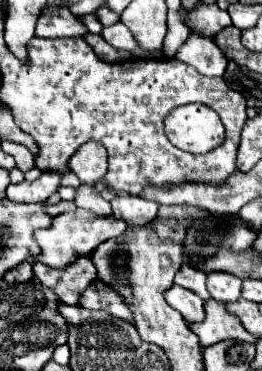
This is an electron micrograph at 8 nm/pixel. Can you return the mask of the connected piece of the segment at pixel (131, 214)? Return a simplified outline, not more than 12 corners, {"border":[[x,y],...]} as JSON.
{"border":[[117,194],[113,216],[127,226],[145,226],[159,204],[131,194]]}

